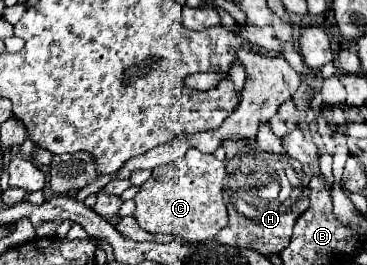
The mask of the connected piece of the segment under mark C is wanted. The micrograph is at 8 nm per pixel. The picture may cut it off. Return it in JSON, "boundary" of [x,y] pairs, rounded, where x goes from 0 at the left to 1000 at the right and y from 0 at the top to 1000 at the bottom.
{"boundary":[[[515,562],[493,600],[417,638],[401,691],[368,736],[368,804],[379,857],[406,879],[471,879],[510,909],[580,902],[619,849],[619,789],[608,766],[613,615],[580,585]]]}

